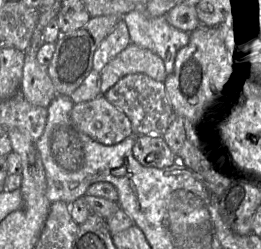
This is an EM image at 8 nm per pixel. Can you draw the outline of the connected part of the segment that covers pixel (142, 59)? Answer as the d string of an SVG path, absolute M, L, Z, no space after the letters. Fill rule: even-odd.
M131 43L100 72L101 94L104 95L122 77L131 73L144 73L161 82L168 75L165 64L158 55Z

